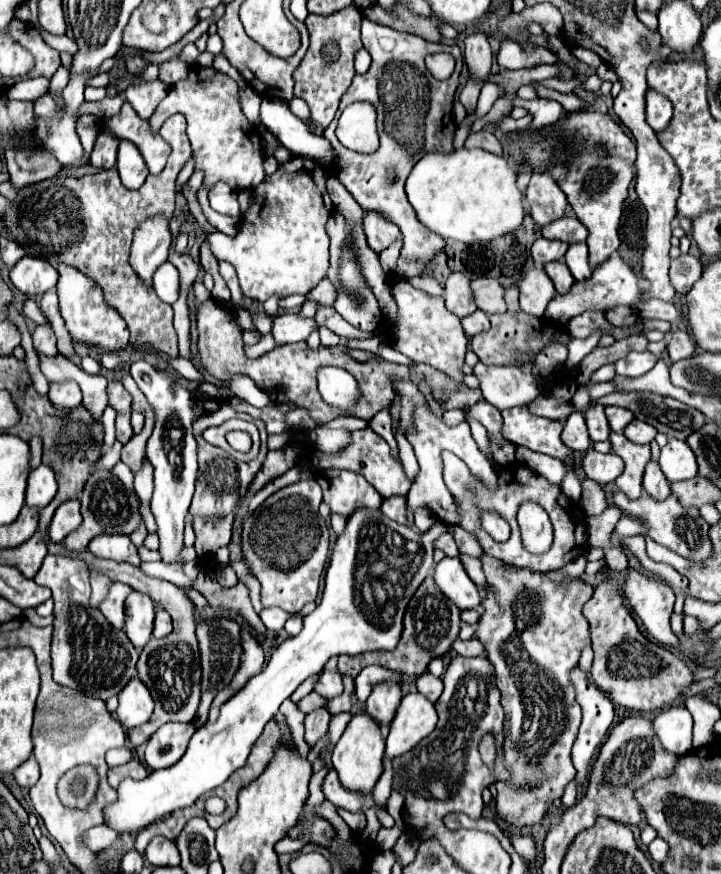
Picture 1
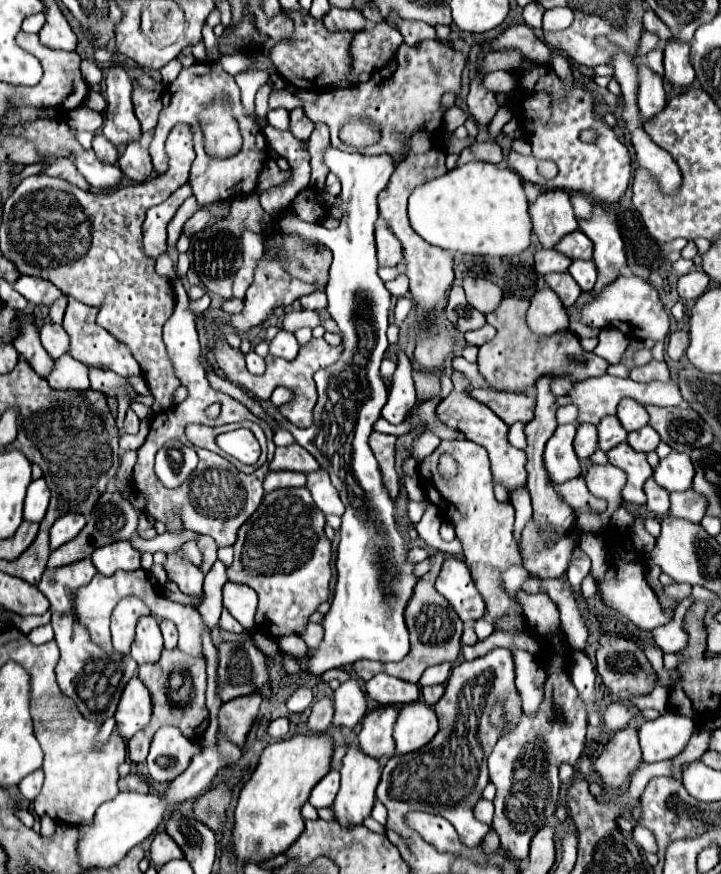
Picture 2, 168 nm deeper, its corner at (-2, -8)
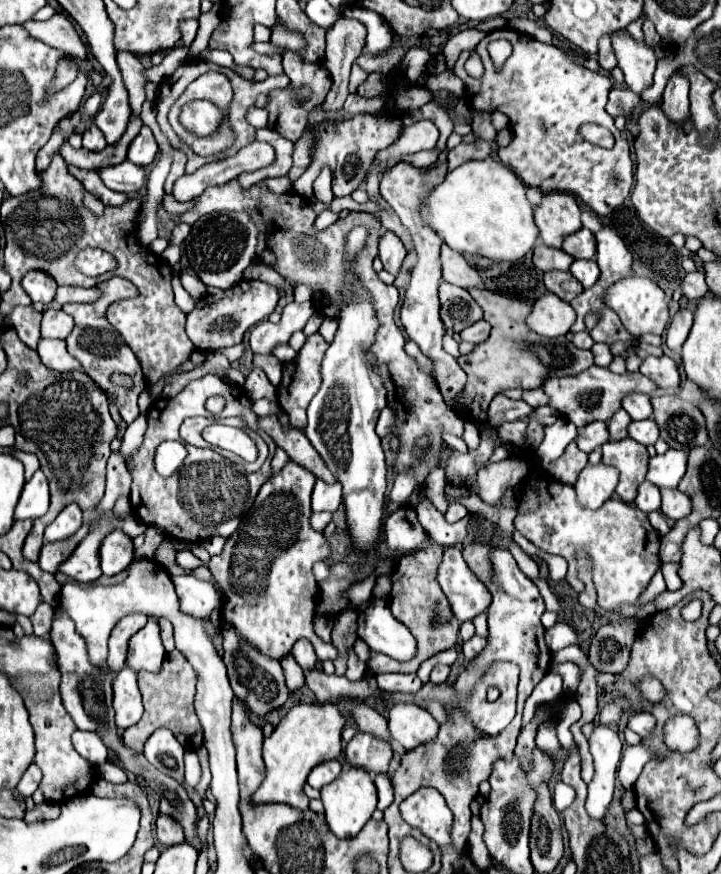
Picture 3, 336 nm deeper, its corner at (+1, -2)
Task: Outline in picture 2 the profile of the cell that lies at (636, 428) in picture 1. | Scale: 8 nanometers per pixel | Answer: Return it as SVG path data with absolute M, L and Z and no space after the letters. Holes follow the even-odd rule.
M643 426L641 430L631 432L627 436L627 442L635 452L651 452L651 450L657 448L657 444L661 440L659 440L659 434L651 426Z

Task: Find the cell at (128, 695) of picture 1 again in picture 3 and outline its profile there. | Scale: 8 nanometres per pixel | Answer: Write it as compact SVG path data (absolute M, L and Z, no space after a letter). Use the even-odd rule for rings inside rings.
M122 668L114 678L114 710L116 726L126 730L142 718L142 698L136 684L136 672L132 668Z

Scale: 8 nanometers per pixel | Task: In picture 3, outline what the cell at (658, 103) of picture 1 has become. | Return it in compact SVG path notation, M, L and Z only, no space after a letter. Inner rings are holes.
M626 30L612 34L612 48L618 58L618 68L624 72L628 88L636 94L642 94L646 88L650 88L658 60L654 50L646 48L644 42L634 40Z

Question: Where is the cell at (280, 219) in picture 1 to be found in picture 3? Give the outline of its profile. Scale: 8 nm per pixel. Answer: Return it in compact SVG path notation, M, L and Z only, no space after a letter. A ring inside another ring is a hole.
M240 282L232 290L228 290L224 298L204 296L198 300L194 310L188 314L188 322L186 322L188 338L202 352L240 344L244 338L244 332L250 326L266 320L274 312L278 298L280 298L278 290L274 286L262 284L262 282L256 282L256 284L242 284Z

